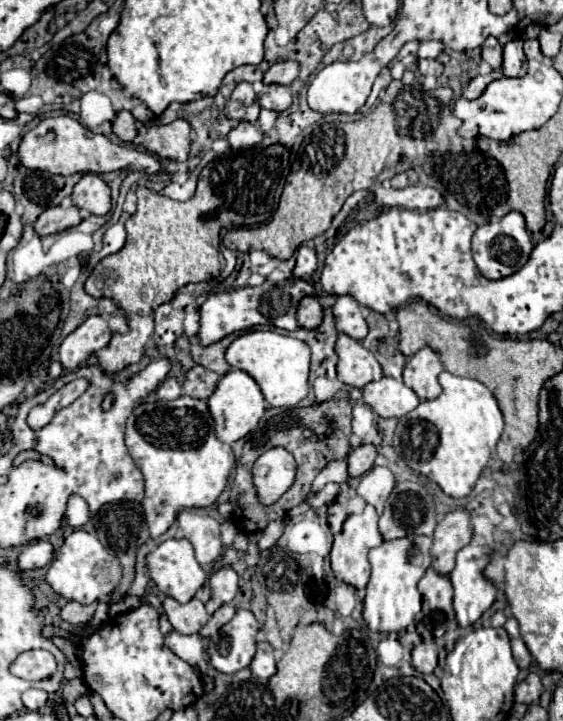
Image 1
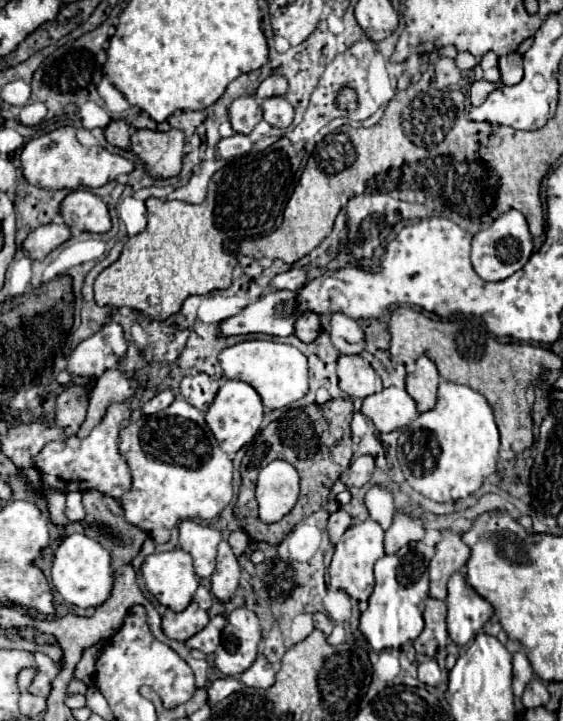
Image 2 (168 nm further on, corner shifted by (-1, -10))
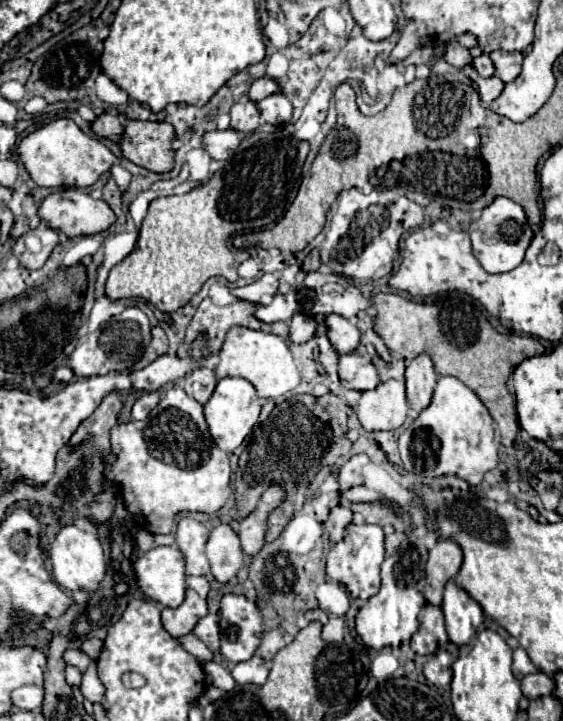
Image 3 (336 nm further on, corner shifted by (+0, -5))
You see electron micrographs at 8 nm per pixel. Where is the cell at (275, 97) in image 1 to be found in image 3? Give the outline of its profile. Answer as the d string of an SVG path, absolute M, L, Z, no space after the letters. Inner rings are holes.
M280 92L260 100L258 110L262 114L262 120L268 124L286 124L292 118L292 104Z

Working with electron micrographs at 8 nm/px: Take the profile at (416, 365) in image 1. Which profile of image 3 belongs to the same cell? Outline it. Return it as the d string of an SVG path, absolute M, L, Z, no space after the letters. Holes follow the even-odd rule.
M428 354L416 356L406 368L406 398L416 412L422 412L430 404L436 382L438 374L434 370L430 356Z

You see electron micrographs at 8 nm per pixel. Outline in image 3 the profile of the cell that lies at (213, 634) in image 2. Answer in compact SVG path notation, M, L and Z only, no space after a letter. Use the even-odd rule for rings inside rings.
M206 614L196 624L196 628L192 630L192 634L196 638L200 638L212 652L216 652L220 648L220 628L218 628L218 620L220 620L218 614Z

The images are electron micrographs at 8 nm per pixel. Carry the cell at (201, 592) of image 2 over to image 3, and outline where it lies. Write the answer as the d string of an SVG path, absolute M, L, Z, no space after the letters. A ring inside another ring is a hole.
M188 576L188 578L186 578L186 584L188 584L190 588L194 588L194 590L200 594L200 598L206 598L206 594L208 594L208 590L210 590L210 584L208 584L208 580L206 580L204 576Z

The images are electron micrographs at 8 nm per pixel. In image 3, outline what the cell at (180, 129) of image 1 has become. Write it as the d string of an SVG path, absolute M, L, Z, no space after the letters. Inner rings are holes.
M128 120L120 148L136 166L162 174L174 168L174 140L174 126L168 122Z

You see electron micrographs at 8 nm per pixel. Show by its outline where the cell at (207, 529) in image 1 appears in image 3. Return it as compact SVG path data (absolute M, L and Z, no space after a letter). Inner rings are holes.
M180 518L176 530L176 544L186 560L186 574L204 576L210 572L208 558L204 554L204 546L208 542L210 530L192 518Z

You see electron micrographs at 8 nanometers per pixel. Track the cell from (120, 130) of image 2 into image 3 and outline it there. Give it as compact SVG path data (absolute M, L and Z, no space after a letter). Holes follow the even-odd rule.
M104 112L100 114L94 122L92 122L92 130L102 136L102 138L110 138L110 136L122 136L124 134L124 126L120 122L120 118L116 114L110 114L110 112Z

